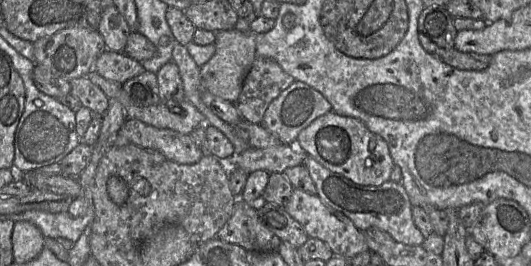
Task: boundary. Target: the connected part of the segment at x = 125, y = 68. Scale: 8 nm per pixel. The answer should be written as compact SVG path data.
M109 49L97 58L94 70L103 78L119 85L146 71L138 61L124 53L113 52Z

